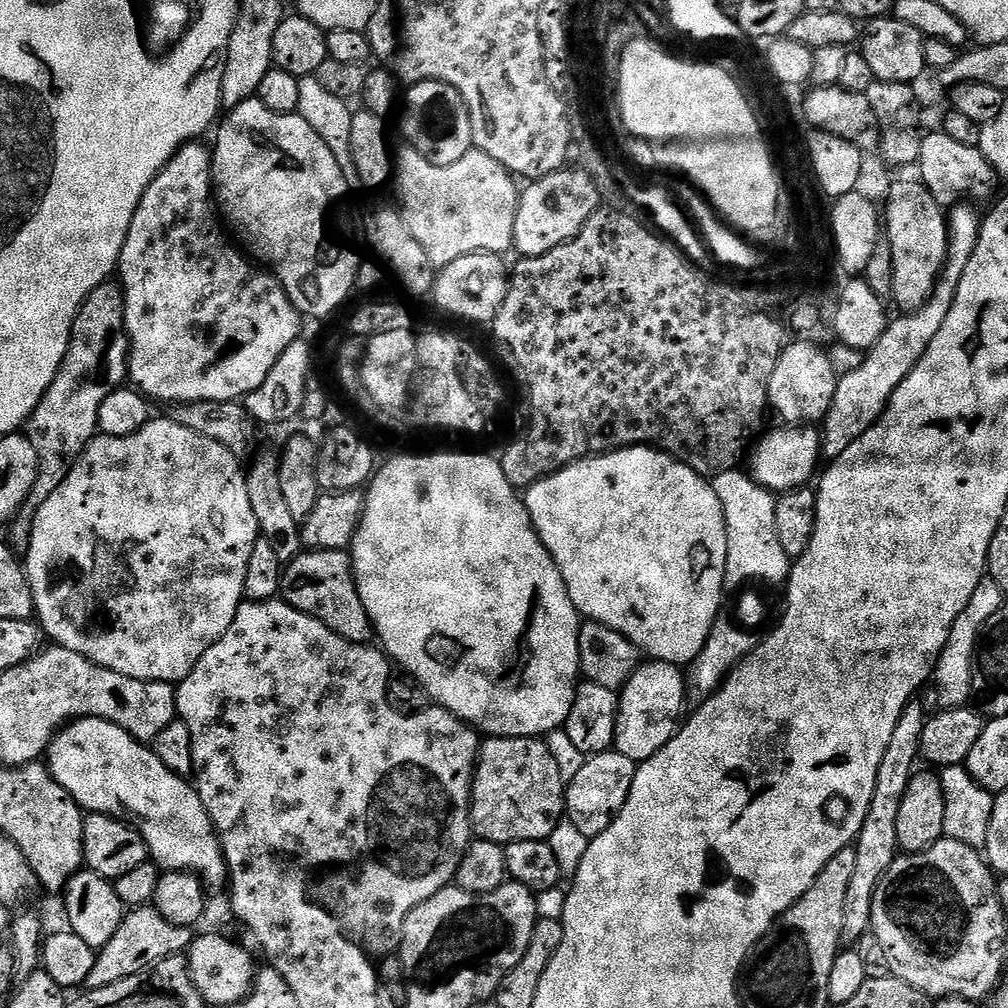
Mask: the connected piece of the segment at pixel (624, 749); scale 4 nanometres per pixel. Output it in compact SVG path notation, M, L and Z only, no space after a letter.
M651 658L640 663L618 692L620 709L616 715L615 751L637 762L654 758L676 736L682 723L684 692L686 676L681 665Z

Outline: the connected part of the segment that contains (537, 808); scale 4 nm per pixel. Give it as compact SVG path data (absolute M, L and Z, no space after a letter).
M494 736L480 746L476 772L472 775L472 831L481 840L495 844L548 840L565 819L564 782L554 756L543 739L534 736Z

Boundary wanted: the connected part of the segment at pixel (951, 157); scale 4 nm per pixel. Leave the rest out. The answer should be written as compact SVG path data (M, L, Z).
M942 130L932 133L929 131L925 135L918 161L919 168L919 179L928 187L930 194L934 194L941 206L955 206L961 202L977 202L976 200L991 201L997 195L996 171L980 153L979 148L962 146L962 142L954 142L954 138L950 138L950 134Z

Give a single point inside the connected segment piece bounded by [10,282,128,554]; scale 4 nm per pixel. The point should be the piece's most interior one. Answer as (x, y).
(62, 425)

